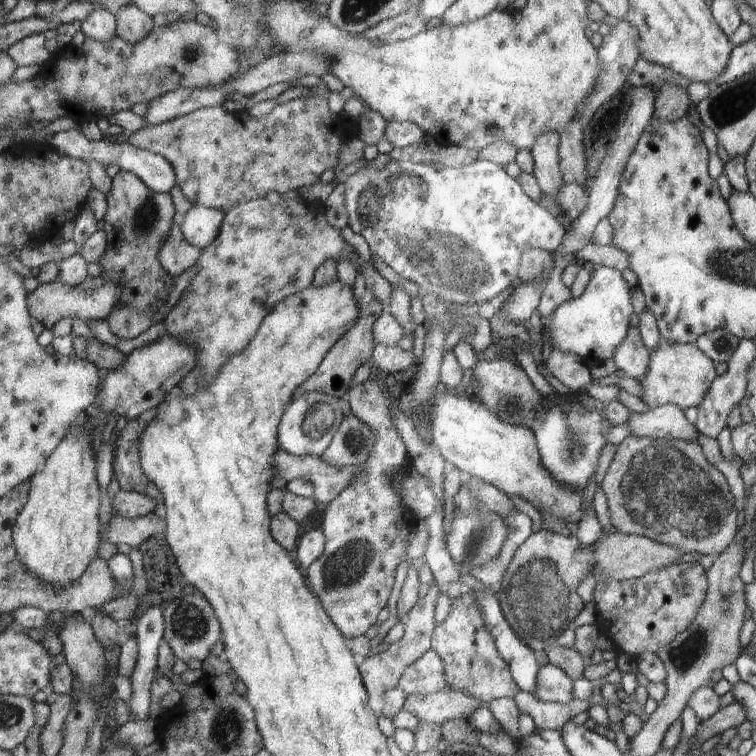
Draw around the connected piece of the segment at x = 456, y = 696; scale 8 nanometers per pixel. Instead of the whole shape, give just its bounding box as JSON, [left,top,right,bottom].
[402,688,479,726]

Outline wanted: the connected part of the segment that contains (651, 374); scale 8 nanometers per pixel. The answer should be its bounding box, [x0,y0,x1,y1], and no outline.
[639,341,716,411]

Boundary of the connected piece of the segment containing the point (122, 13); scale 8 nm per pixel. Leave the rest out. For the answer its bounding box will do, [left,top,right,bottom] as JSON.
[115,5,154,45]

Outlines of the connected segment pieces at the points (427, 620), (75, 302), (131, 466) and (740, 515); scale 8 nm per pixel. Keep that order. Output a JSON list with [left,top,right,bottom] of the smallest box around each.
[[360,580,439,704],[29,277,121,328],[113,419,163,504],[602,434,744,557]]

